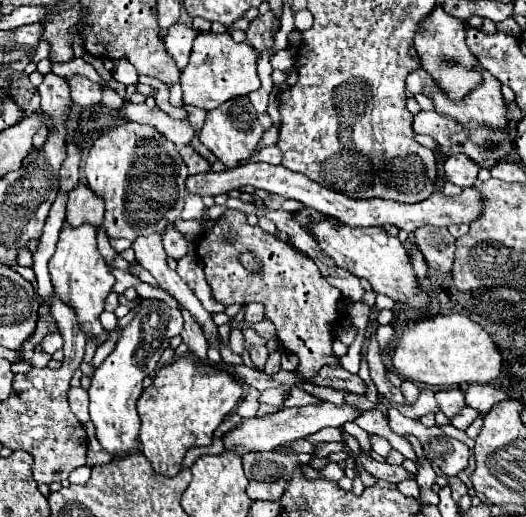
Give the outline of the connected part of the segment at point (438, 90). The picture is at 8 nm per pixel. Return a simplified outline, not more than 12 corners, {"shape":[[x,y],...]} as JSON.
{"shape":[[489,72],[465,94],[451,100],[437,80],[421,94],[435,112],[461,124],[469,120],[505,128],[501,82]]}

